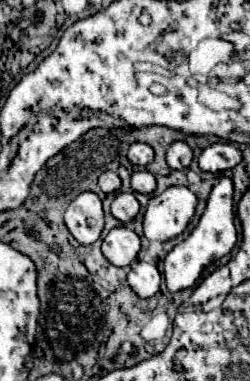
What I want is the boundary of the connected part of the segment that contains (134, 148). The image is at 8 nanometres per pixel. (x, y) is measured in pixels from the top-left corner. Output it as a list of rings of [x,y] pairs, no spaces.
[[[133,143],[129,147],[129,155],[127,157],[135,167],[143,169],[153,161],[153,149],[147,143]]]

